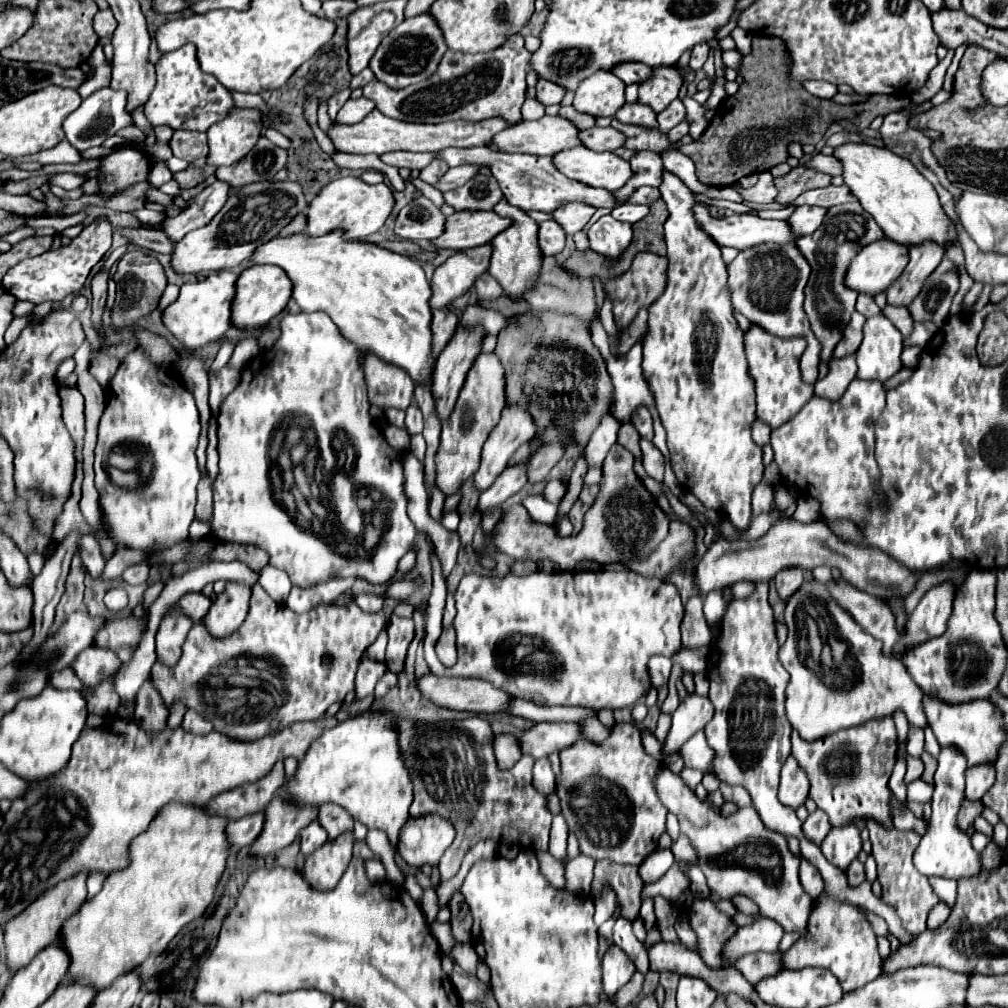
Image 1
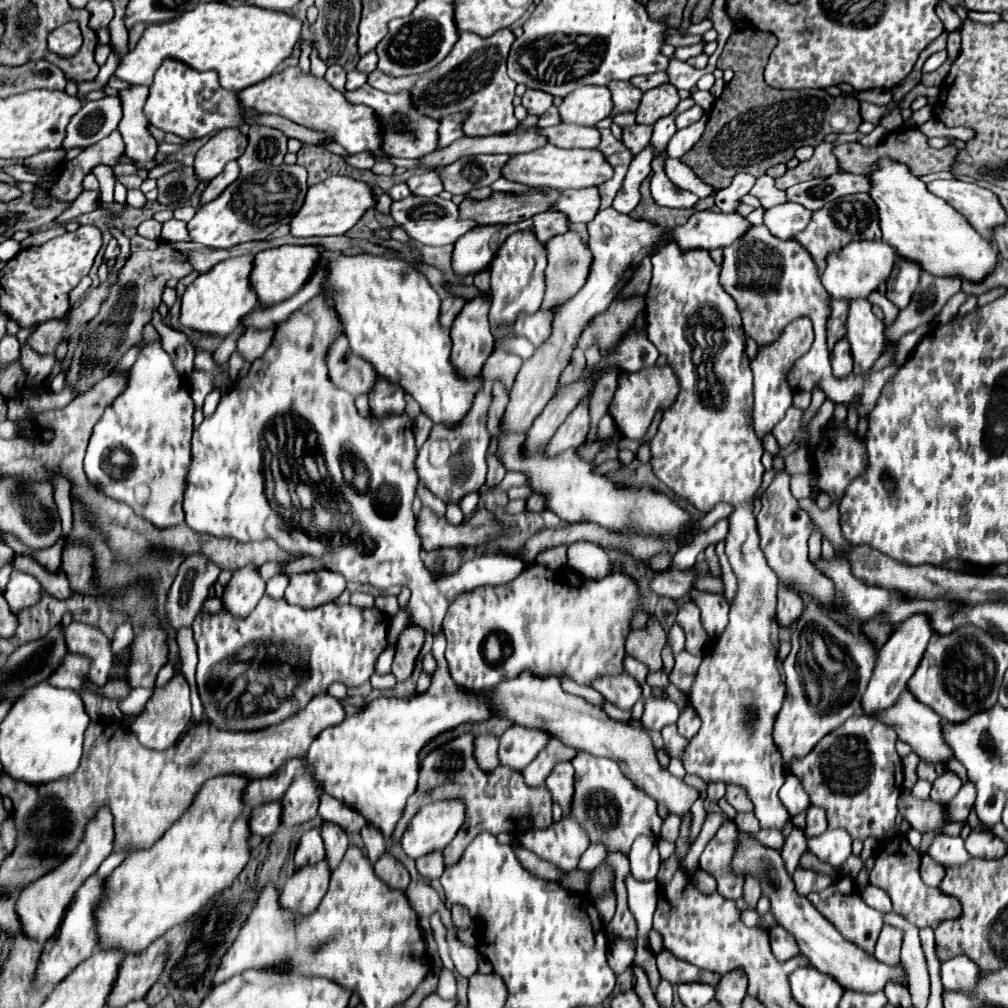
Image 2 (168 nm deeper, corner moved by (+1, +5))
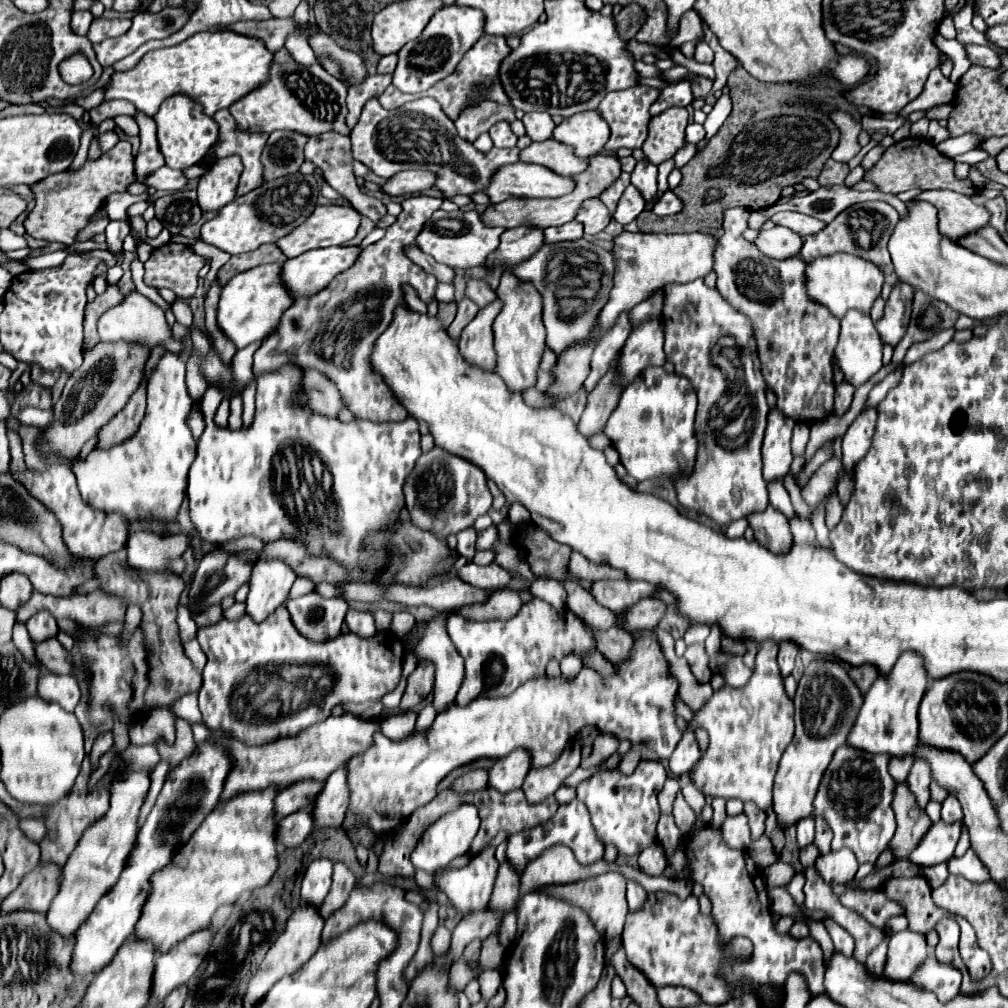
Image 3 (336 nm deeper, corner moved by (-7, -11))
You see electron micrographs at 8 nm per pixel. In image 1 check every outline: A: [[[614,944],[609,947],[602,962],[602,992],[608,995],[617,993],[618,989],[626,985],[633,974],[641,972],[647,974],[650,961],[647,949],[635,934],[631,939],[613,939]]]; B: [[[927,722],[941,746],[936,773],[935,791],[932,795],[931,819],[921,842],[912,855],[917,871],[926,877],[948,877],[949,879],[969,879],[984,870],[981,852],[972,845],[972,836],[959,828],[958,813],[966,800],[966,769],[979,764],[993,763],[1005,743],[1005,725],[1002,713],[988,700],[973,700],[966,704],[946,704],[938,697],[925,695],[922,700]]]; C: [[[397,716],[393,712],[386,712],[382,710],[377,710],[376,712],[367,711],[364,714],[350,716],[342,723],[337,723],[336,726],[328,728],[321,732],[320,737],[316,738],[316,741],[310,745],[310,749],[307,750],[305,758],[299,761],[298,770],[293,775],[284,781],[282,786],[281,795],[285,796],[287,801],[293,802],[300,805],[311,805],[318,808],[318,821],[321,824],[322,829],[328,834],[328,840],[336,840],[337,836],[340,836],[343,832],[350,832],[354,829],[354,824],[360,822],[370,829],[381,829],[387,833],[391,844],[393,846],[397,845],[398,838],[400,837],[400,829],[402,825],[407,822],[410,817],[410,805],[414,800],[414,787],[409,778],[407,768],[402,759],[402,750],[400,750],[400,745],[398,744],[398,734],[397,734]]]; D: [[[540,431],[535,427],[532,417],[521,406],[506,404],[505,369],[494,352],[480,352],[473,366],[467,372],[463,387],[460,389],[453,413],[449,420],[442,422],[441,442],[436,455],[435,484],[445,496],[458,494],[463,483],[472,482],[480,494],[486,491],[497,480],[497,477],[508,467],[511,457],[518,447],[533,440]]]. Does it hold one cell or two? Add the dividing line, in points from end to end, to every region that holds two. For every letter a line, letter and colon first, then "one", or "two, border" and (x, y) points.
A: two, border (614, 944), (626, 952), (637, 971)
B: two, border (941, 747), (954, 746), (962, 754), (969, 766)
C: two, border (318, 808), (329, 801), (338, 804), (349, 813), (355, 822)
D: two, border (506, 404), (502, 408), (498, 421), (490, 430), (482, 445), (479, 464), (471, 481)

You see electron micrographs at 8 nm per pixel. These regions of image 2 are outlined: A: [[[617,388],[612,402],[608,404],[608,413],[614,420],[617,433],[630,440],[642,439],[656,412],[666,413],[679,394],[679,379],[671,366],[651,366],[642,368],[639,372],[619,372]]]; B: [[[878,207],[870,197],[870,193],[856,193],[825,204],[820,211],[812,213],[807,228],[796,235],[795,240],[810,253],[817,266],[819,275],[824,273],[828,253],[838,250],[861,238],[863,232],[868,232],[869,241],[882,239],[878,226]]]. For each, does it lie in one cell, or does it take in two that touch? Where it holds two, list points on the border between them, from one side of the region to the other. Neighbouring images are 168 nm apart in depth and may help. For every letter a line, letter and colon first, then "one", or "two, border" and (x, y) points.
A: one
B: one

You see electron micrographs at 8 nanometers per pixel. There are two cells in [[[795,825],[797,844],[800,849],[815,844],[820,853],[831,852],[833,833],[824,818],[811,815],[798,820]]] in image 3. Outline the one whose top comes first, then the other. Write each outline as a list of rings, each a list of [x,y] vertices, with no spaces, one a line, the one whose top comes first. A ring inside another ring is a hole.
[[[813,815],[798,820],[795,825],[798,847],[801,849],[813,844],[815,837],[815,821]]]
[[[813,815],[815,821],[815,837],[813,844],[819,848],[820,853],[831,852],[831,842],[833,840],[832,829],[828,827],[826,820],[820,816]]]

